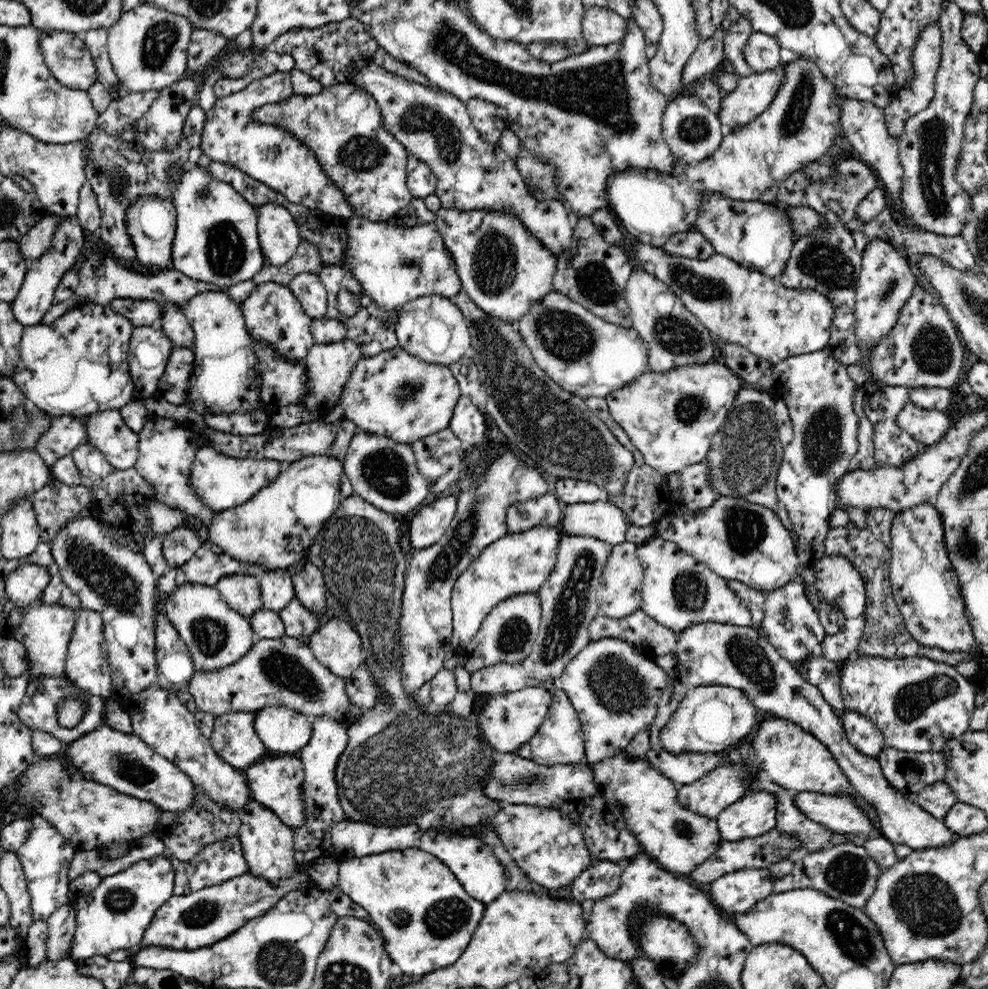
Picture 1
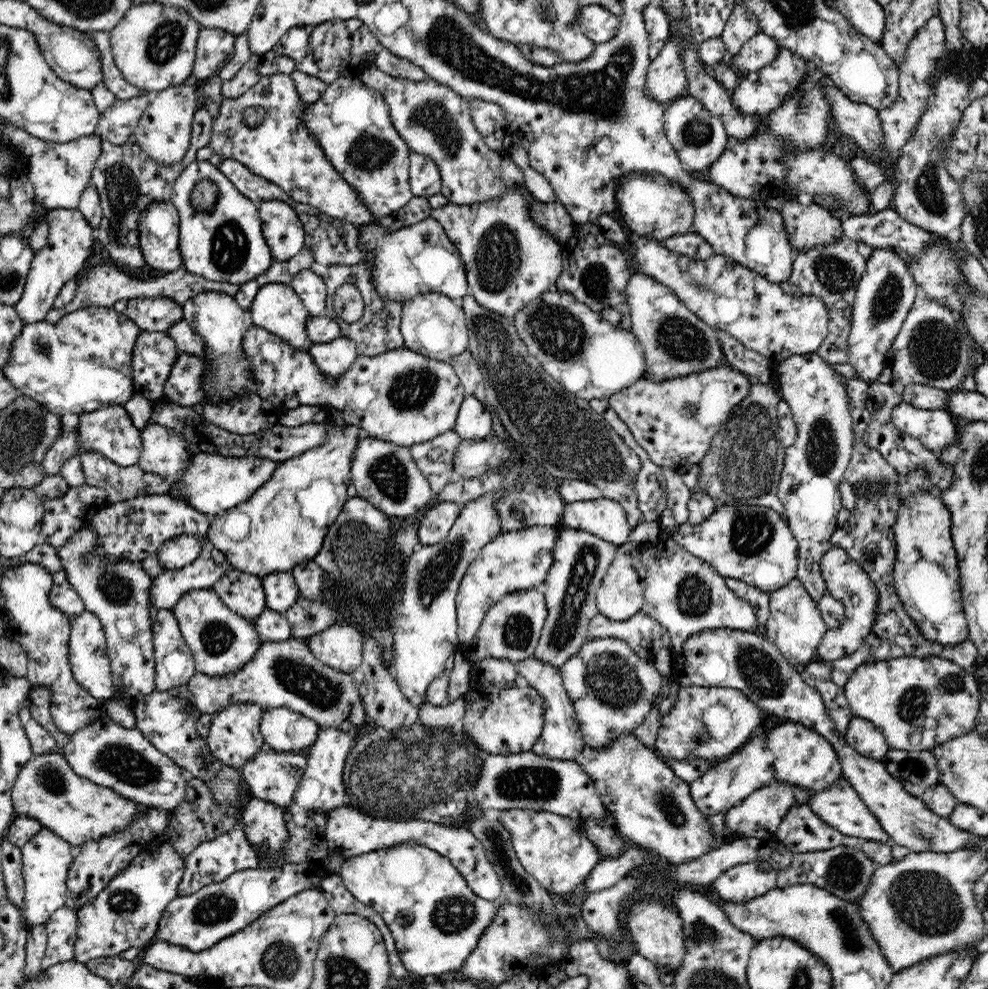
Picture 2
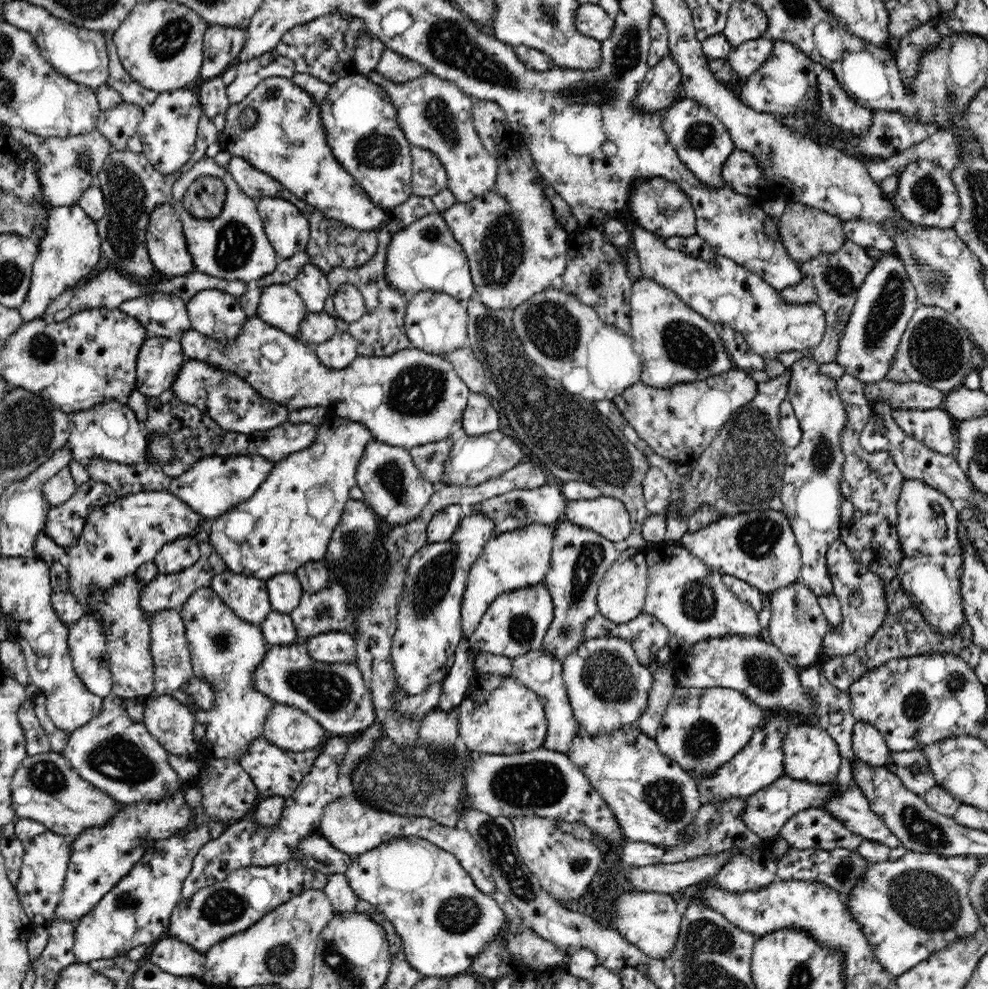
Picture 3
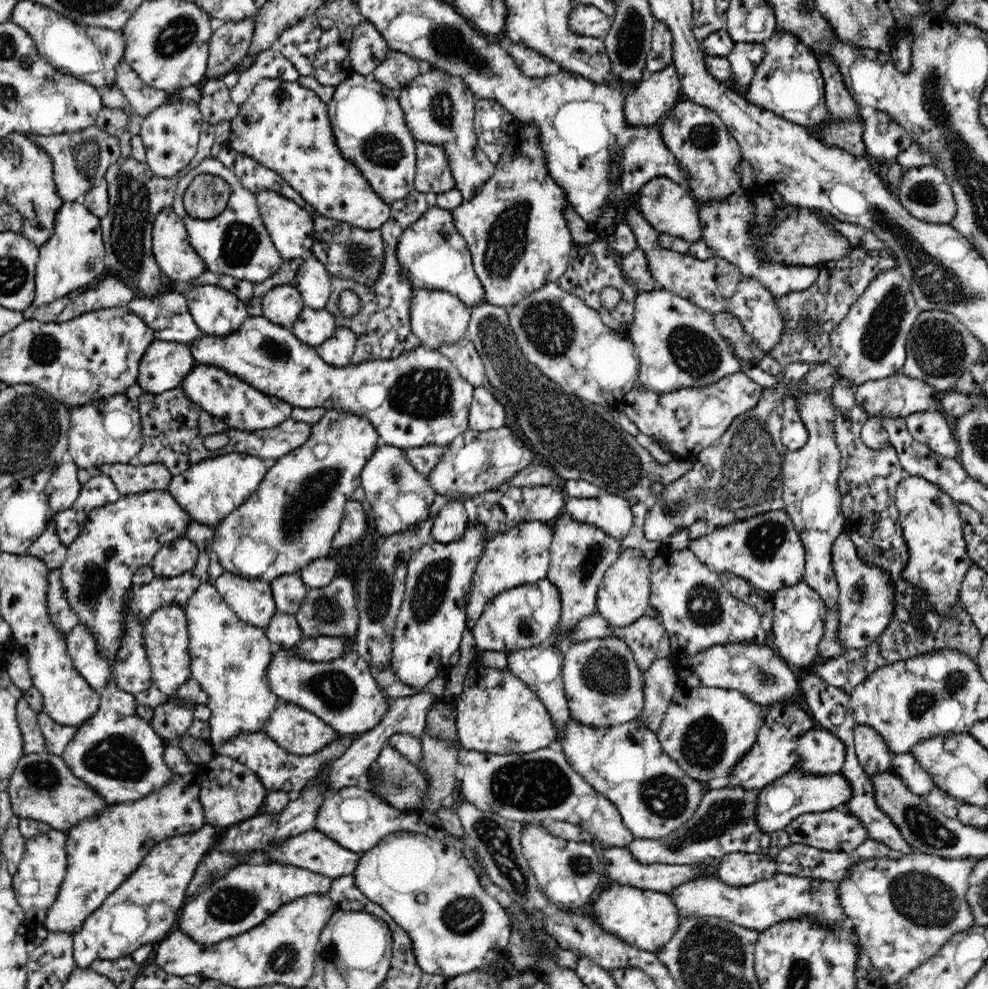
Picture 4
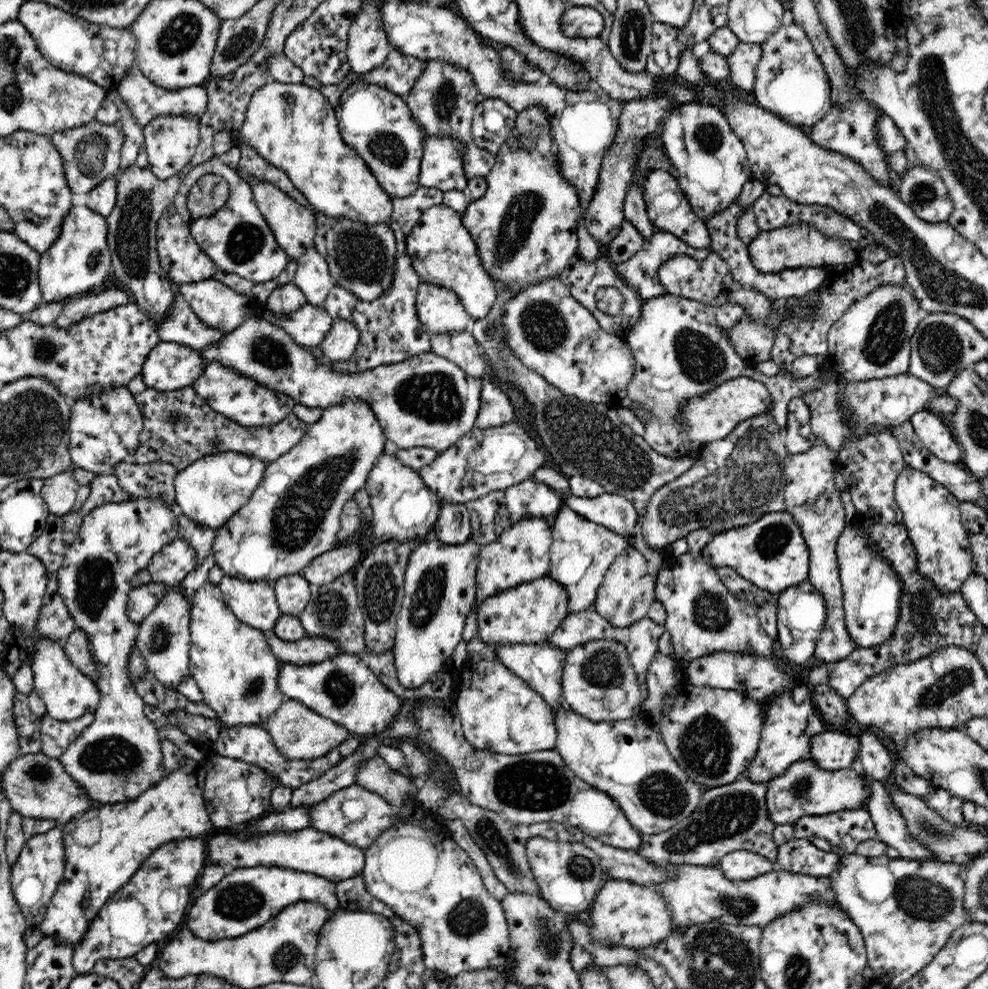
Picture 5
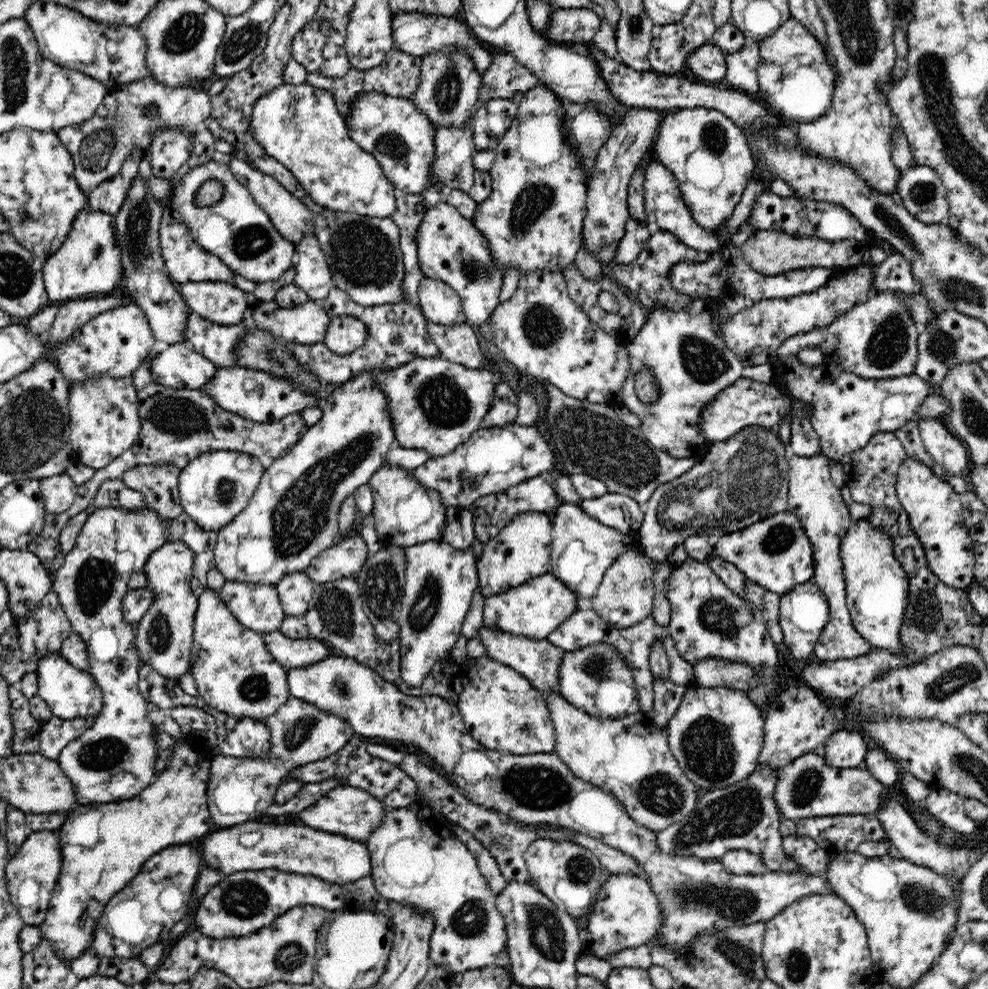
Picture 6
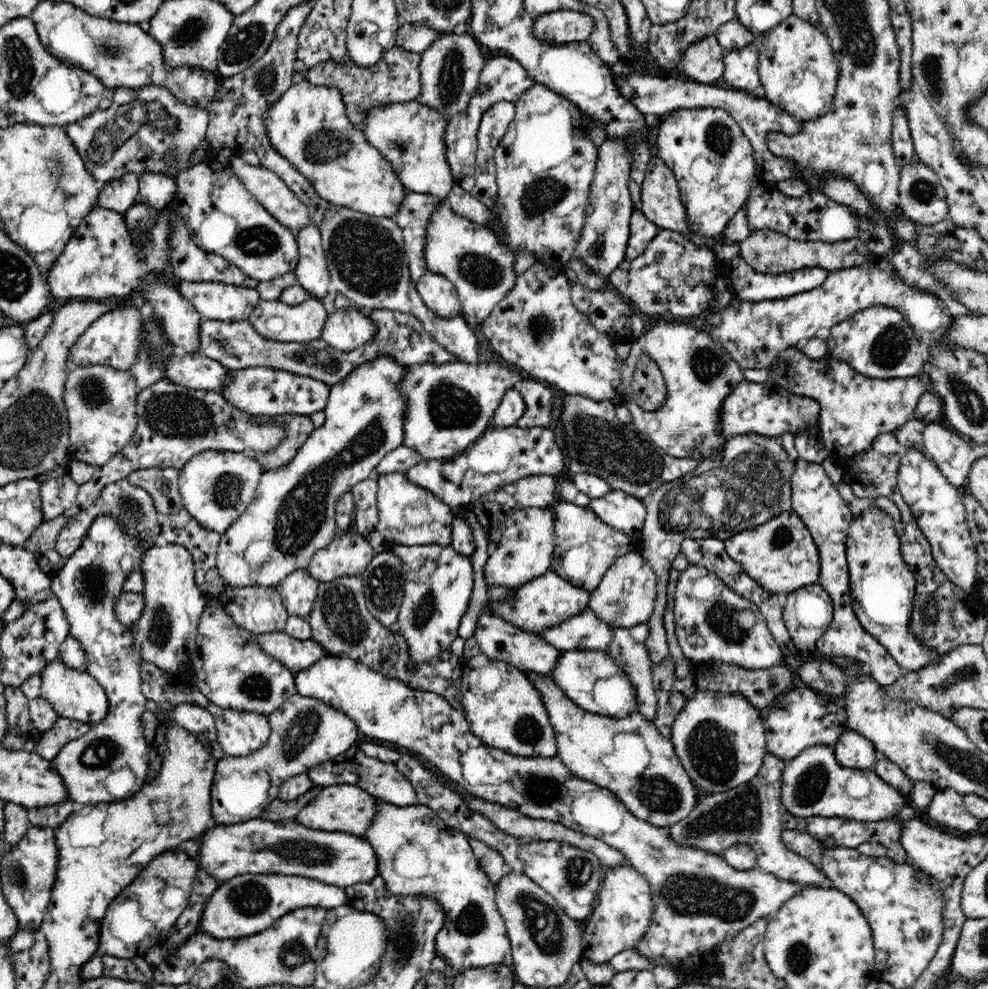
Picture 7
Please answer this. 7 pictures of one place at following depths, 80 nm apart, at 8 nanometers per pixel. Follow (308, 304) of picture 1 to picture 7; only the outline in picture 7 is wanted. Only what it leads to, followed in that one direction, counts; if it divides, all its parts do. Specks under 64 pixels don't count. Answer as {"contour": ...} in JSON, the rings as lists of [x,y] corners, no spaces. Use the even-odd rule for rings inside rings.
{"contour":[[[308,224],[298,232],[298,262],[293,272],[297,284],[315,299],[321,299],[332,291],[331,276],[327,267],[319,229]]]}

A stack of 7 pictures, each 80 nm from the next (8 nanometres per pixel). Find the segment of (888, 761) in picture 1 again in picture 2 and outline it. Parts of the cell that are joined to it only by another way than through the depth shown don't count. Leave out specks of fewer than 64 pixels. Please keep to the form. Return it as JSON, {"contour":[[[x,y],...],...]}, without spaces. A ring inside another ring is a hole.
{"contour":[[[888,749],[881,760],[886,770],[913,797],[919,797],[931,786],[939,784],[937,758],[930,751]]]}

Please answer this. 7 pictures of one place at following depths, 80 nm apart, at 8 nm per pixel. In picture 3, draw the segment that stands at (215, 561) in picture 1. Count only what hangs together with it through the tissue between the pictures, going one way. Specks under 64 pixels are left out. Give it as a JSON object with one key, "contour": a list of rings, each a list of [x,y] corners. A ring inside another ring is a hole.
{"contour":[[[205,527],[198,531],[195,534],[195,537],[199,540],[201,548],[200,556],[196,561],[196,564],[185,568],[180,573],[166,575],[159,573],[156,578],[146,583],[146,588],[142,590],[142,609],[146,610],[146,612],[158,613],[162,610],[172,609],[179,611],[187,598],[194,594],[196,590],[211,587],[215,572],[208,561],[208,557],[215,551],[214,546],[210,544],[208,529],[205,529]]]}

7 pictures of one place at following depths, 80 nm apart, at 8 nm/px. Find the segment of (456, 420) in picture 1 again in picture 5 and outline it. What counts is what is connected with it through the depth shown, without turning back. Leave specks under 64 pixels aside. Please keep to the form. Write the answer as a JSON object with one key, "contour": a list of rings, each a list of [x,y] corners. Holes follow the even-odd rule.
{"contour":[[[490,378],[482,380],[480,408],[476,412],[473,428],[489,429],[508,424],[514,418],[512,404],[502,388]]]}

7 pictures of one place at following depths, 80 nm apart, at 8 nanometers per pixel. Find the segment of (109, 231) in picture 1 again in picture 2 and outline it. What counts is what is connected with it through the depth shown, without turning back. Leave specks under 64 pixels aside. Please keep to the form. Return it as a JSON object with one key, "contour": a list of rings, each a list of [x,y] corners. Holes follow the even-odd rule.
{"contour":[[[200,105],[193,117],[193,122],[191,123],[192,131],[190,146],[188,146],[188,150],[186,150],[186,154],[184,154],[185,158],[182,158],[182,160],[178,163],[168,166],[158,163],[158,161],[154,161],[154,159],[150,158],[149,154],[146,154],[146,152],[142,150],[142,147],[138,146],[136,143],[130,143],[127,141],[122,145],[114,145],[109,141],[106,141],[102,135],[97,134],[97,138],[101,138],[101,156],[98,156],[98,159],[96,160],[90,180],[94,182],[94,188],[98,191],[98,195],[100,195],[102,220],[97,228],[93,230],[92,234],[94,234],[100,243],[104,245],[104,248],[108,250],[108,256],[112,257],[112,260],[114,260],[116,265],[120,267],[141,267],[146,264],[146,261],[144,261],[144,255],[142,255],[142,251],[140,251],[139,233],[137,230],[139,227],[138,223],[136,223],[138,222],[138,216],[140,216],[142,212],[146,211],[148,204],[156,204],[157,202],[171,200],[174,181],[180,177],[180,174],[192,162],[195,162],[196,150],[210,143],[210,138],[212,137],[212,126],[213,118],[205,110],[205,108]]]}

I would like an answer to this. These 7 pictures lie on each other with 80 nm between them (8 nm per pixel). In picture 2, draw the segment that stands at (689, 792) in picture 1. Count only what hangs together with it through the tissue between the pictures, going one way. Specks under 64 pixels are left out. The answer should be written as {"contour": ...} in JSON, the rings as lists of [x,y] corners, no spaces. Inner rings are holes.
{"contour":[[[759,729],[740,750],[728,759],[717,762],[700,778],[688,783],[690,798],[706,817],[724,813],[731,806],[742,802],[755,790],[769,784],[774,777],[770,749],[764,747],[763,730]]]}

